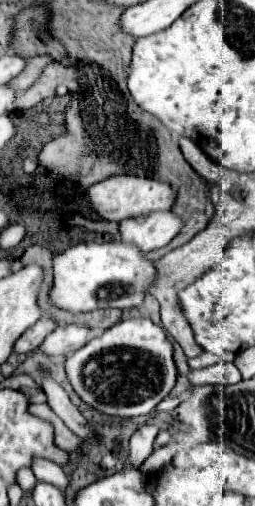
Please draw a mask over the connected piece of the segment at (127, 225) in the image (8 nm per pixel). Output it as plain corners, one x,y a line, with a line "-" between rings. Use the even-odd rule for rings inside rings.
154,211
150,215
130,217
120,223
120,237
136,243
142,251
164,247
184,227
184,219
172,211

